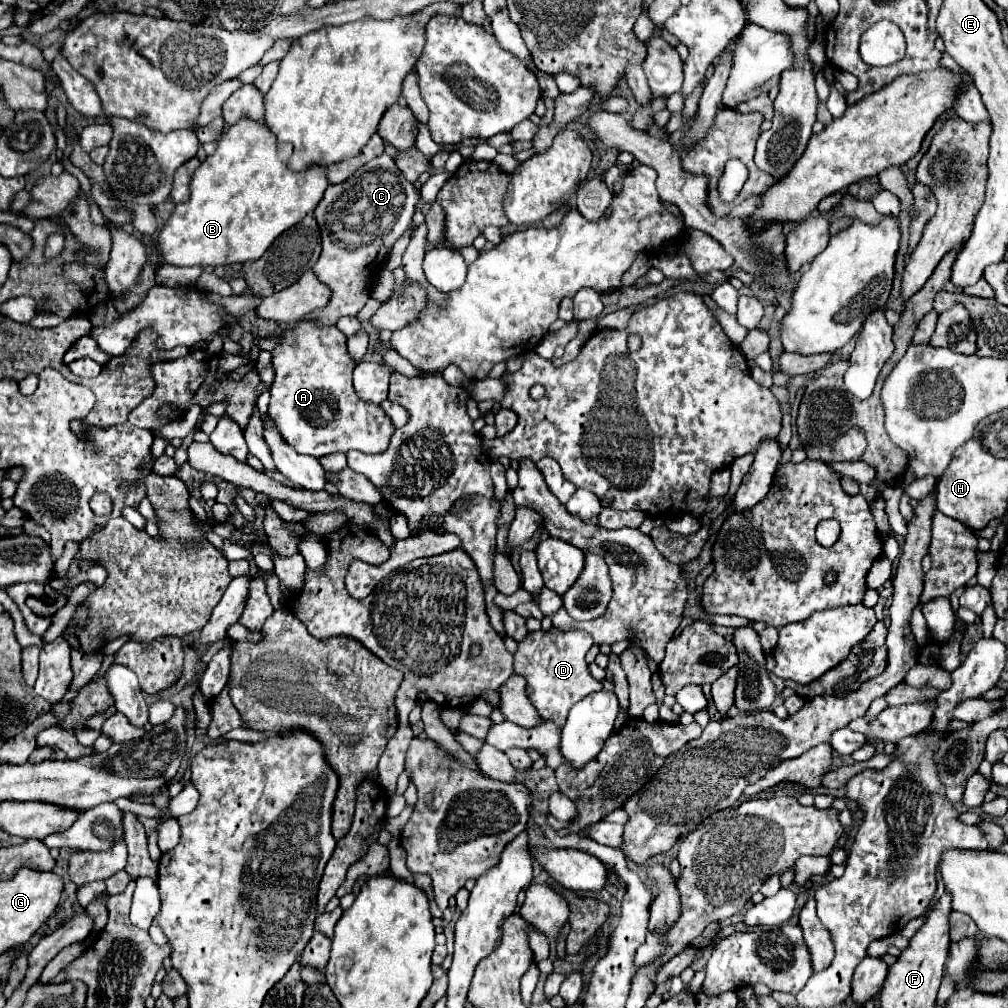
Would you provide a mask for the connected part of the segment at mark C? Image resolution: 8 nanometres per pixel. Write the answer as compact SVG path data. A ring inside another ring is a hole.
M389 154L377 156L343 184L325 190L321 202L313 210L323 240L323 250L313 272L325 286L329 286L331 298L325 308L309 312L303 320L315 322L317 326L333 326L341 316L355 316L365 306L371 298L373 280L383 268L389 250L411 226L417 200L417 188L405 180ZM371 218L385 222L385 232L351 232L351 226L365 224L365 220Z

